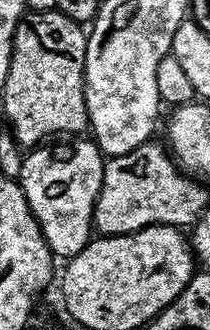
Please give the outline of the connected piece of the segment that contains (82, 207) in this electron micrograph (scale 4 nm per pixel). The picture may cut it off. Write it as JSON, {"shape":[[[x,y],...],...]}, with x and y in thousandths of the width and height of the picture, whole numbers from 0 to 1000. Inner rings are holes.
{"shape":[[[390,409],[357,412],[348,421],[295,421],[271,433],[205,433],[138,455],[110,473],[95,558],[171,664],[190,676],[210,724],[262,782],[357,779],[433,730],[448,694],[448,618],[486,564],[490,497],[495,467],[486,455],[448,436],[443,424]]]}

